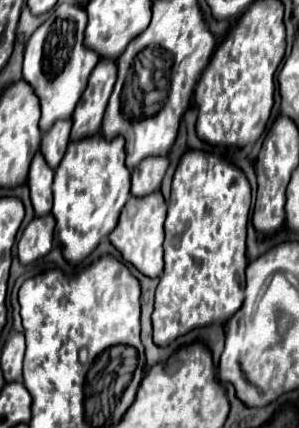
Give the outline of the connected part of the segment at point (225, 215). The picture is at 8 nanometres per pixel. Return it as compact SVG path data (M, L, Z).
M187 151L173 177L173 189L169 199L169 211L165 221L165 271L155 293L153 311L153 341L159 347L167 347L177 337L191 329L211 325L215 321L231 319L243 305L245 289L245 233L251 209L251 187L243 171L223 157Z

